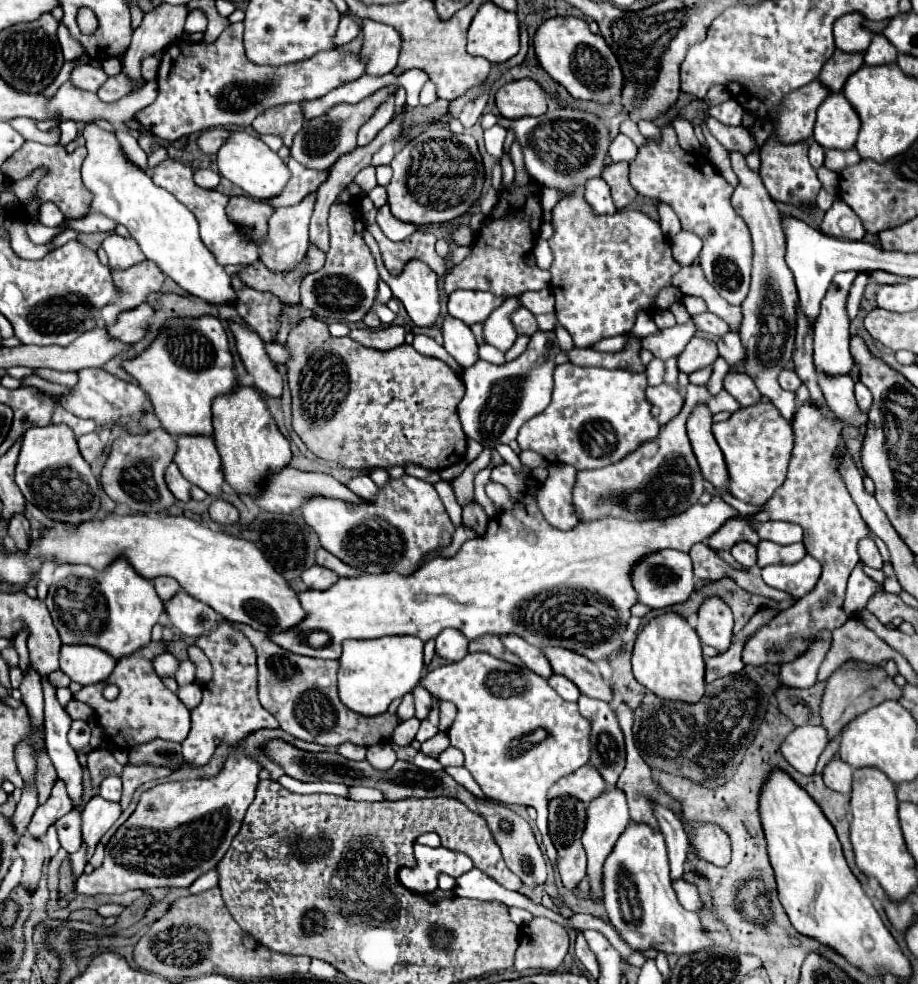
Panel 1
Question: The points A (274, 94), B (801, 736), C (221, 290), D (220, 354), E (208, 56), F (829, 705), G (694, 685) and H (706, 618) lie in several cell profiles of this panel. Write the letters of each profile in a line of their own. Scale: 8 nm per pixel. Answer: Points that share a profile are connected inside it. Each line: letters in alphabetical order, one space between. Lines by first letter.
A E
B
C
D
F
G
H

